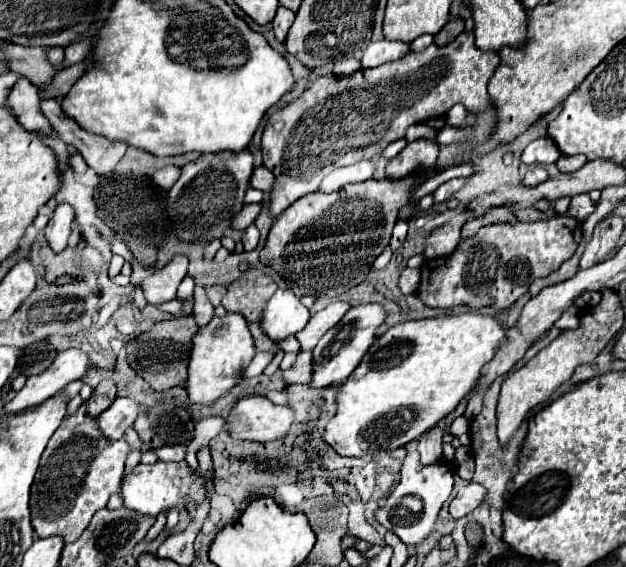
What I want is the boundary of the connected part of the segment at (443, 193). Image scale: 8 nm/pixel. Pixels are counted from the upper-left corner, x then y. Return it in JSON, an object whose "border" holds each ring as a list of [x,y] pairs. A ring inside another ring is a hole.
{"border":[[[453,178],[453,180],[449,180],[449,182],[445,182],[445,184],[441,184],[435,192],[433,192],[433,198],[435,198],[435,202],[443,202],[443,200],[447,200],[457,188],[461,188],[463,186],[463,180],[461,178]]]}

